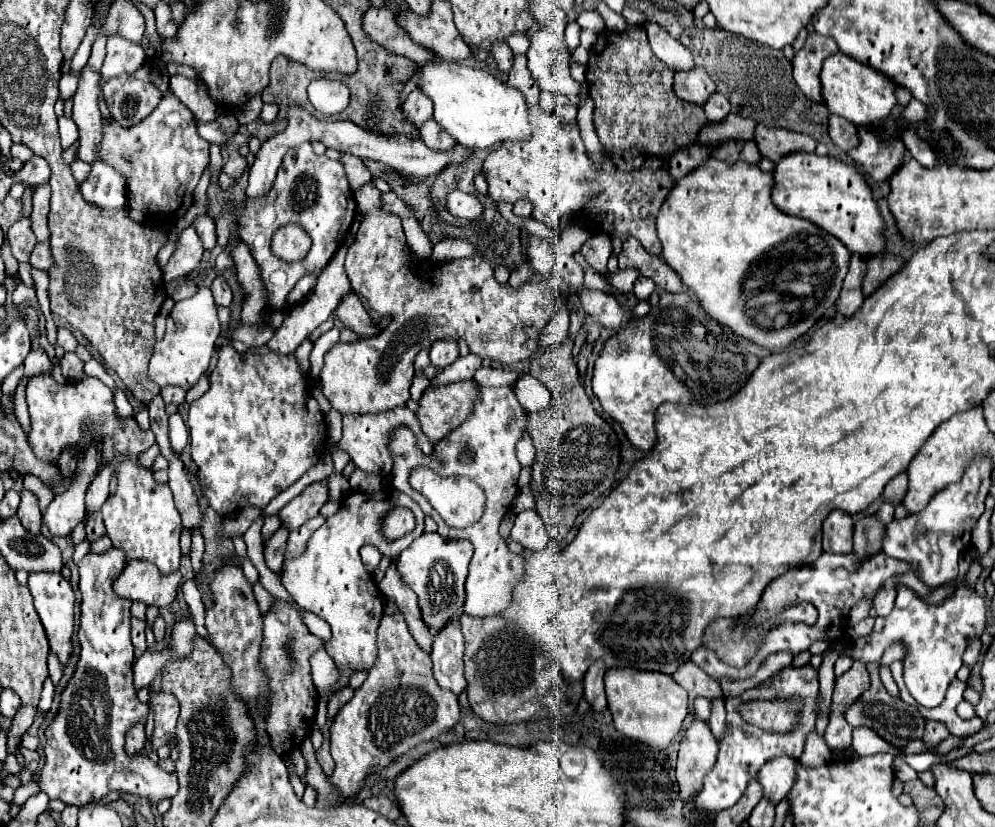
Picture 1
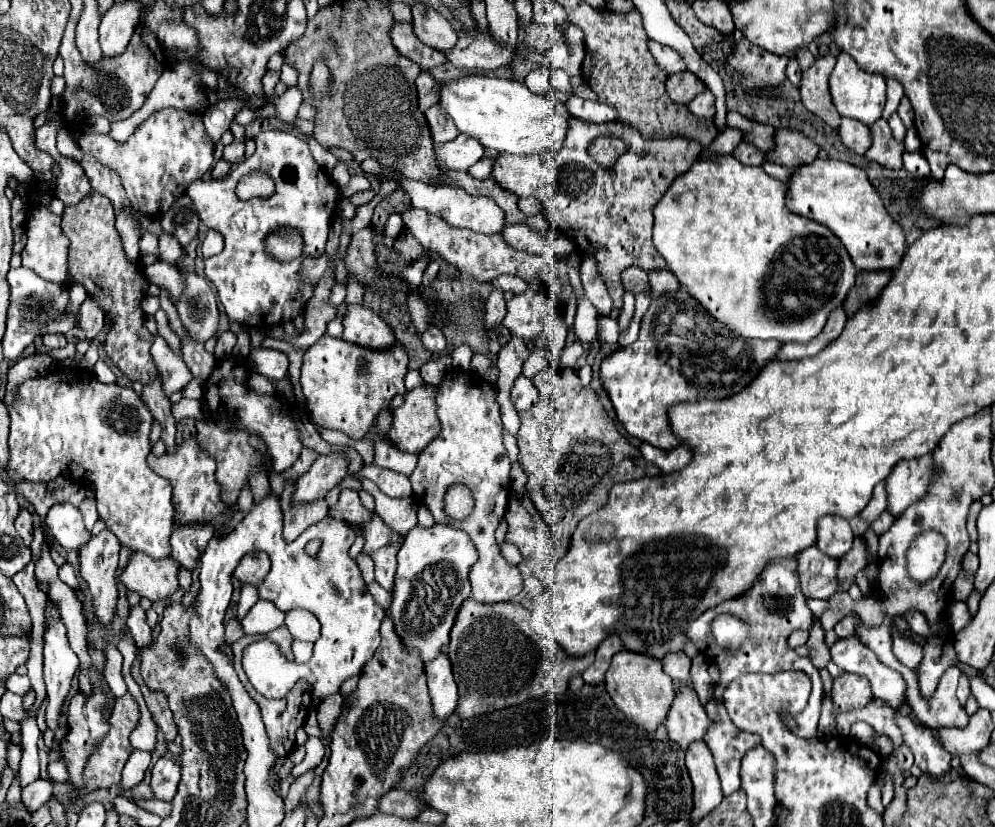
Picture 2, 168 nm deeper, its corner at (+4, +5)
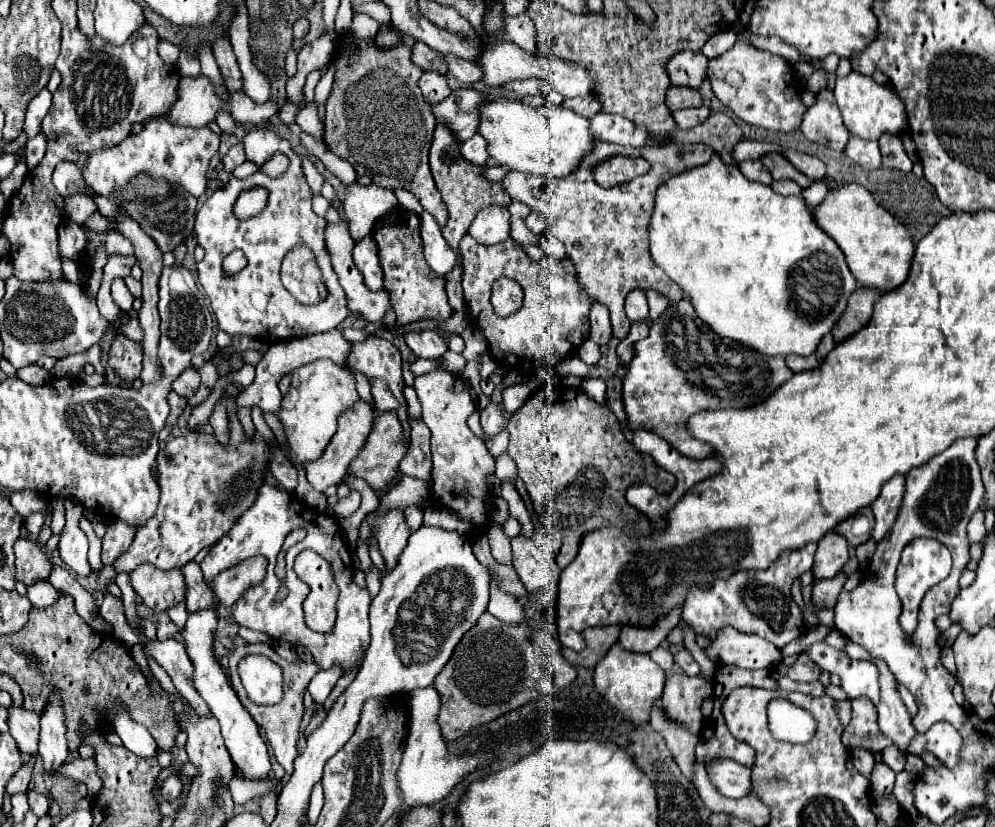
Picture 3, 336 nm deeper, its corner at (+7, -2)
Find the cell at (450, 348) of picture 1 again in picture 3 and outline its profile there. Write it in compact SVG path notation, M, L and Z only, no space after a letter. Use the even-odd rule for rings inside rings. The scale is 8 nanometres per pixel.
M412 330L404 338L418 358L440 358L448 350L448 344L438 330Z

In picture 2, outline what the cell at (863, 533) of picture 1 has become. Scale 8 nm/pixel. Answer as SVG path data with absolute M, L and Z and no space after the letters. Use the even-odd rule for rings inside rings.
M855 537L855 543L849 553L839 559L839 591L849 591L855 583L855 575L867 565L867 545L863 537Z

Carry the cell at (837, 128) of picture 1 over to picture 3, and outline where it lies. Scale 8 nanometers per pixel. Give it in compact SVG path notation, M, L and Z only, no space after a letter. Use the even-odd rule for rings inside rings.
M858 136L850 138L850 142L846 146L846 156L852 158L864 170L876 170L876 168L880 168L880 162L882 162L878 142L866 142Z

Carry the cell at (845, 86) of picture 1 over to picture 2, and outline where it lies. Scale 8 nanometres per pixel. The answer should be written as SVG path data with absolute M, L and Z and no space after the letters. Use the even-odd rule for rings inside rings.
M841 53L837 57L837 65L829 75L829 91L831 91L833 105L837 107L839 115L857 119L865 125L873 125L881 117L881 111L885 107L885 87L887 83L881 75L861 71L847 53Z

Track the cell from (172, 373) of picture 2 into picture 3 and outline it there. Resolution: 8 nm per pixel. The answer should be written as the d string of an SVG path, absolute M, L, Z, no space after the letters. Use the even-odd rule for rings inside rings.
M194 368L184 370L184 372L174 380L174 384L172 384L174 392L180 394L182 398L194 396L194 392L198 390L198 386L200 386L200 376L198 376L198 372L196 372Z

